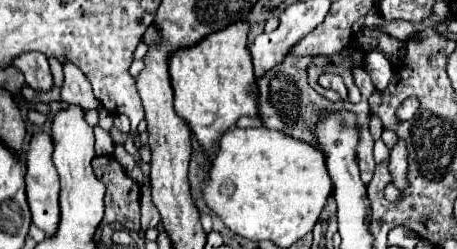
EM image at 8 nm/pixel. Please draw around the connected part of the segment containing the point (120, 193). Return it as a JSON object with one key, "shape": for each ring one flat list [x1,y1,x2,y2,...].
{"shape":[[94,158,96,176,106,186,106,214,102,226,120,222,132,232,140,230,140,186,130,180,116,158]]}

